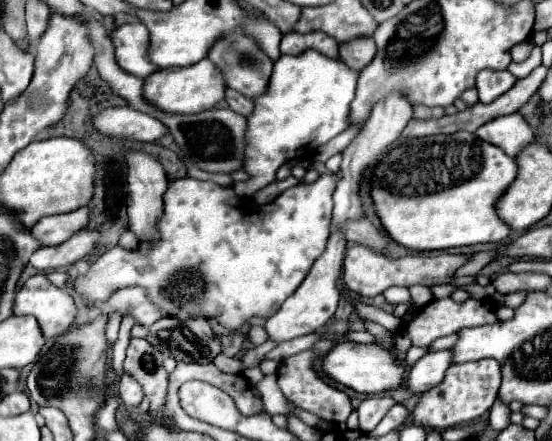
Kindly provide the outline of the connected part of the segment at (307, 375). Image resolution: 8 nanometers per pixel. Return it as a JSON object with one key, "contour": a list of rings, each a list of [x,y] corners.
{"contour":[[[312,349],[300,351],[300,353],[290,355],[288,359],[284,359],[280,363],[280,367],[278,367],[278,373],[280,373],[278,375],[278,385],[280,385],[282,393],[284,393],[284,397],[294,401],[300,409],[310,411],[310,413],[314,413],[314,415],[318,415],[318,417],[322,417],[322,419],[326,419],[330,423],[338,423],[338,421],[342,423],[352,413],[350,397],[344,391],[328,385],[322,377],[318,377],[318,373],[314,369],[314,351]]]}

